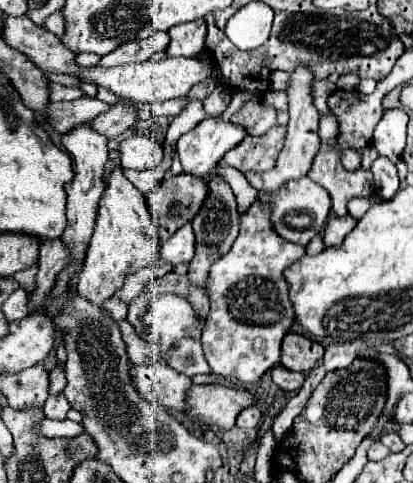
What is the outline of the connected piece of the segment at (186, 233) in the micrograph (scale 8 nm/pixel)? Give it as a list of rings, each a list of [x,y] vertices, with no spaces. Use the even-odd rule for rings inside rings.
[[[191,224],[179,228],[163,246],[161,246],[161,258],[165,262],[171,264],[189,264],[193,258],[193,250],[195,250],[195,238],[193,238],[193,230]]]

